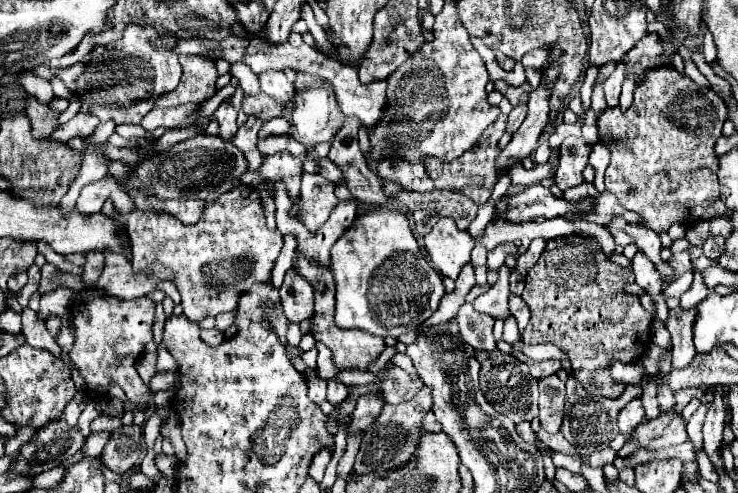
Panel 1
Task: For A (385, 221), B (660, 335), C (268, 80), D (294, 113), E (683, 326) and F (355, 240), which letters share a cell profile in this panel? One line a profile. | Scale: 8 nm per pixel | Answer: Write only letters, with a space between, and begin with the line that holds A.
A F
B
C
D
E

